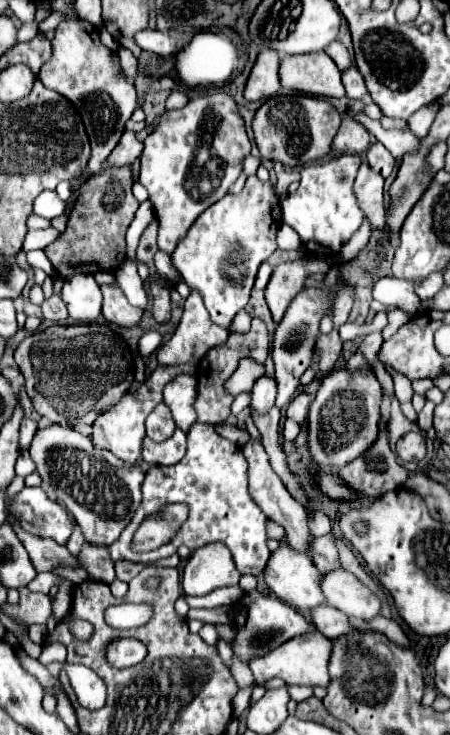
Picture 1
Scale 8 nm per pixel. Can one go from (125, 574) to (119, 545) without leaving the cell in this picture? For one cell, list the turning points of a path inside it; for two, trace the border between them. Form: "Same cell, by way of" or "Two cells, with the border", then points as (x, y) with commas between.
Two cells, with the border (114, 564), (117, 561), (121, 561), (121, 559), (139, 562)

